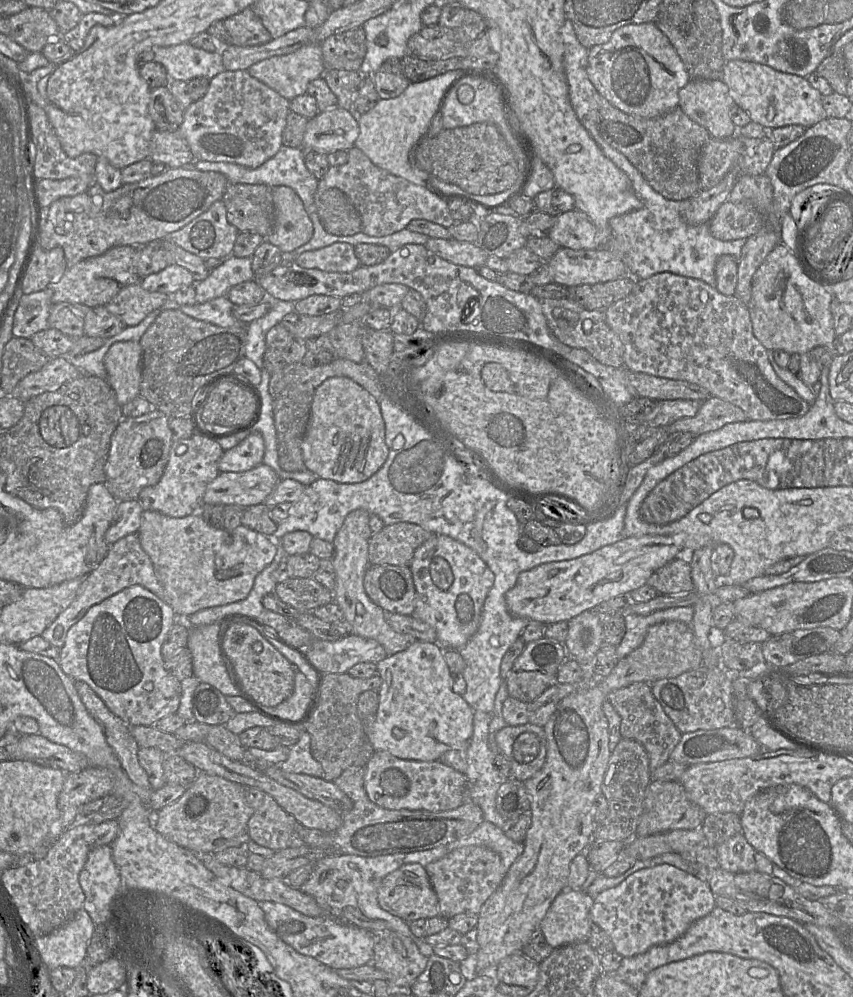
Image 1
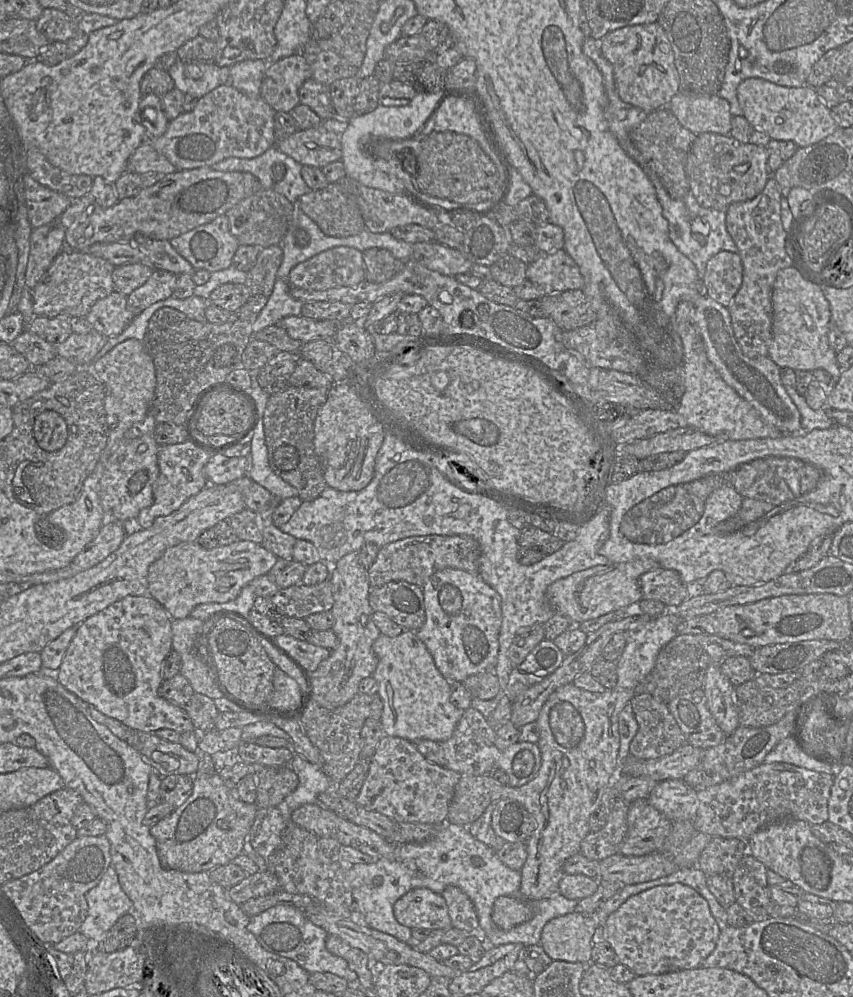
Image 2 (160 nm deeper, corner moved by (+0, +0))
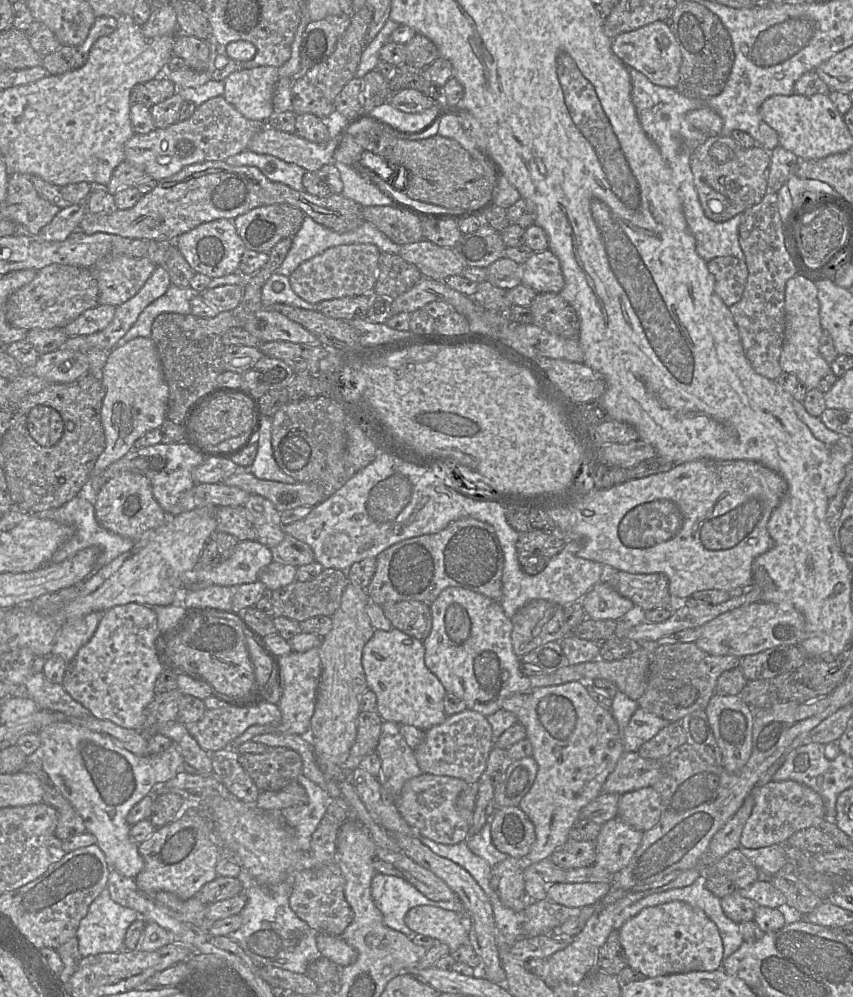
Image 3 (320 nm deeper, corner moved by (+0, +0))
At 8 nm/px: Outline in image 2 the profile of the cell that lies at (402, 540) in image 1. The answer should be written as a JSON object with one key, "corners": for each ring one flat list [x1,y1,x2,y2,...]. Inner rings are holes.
{"corners":[[426,535,408,537,379,549,376,560,367,570,369,583,373,588,393,581,405,581,422,588,432,574,445,568,479,574,480,556,479,543,469,536]]}

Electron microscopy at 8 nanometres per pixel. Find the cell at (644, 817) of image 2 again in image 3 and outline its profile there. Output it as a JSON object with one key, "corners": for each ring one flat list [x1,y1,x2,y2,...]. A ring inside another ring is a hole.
{"corners":[[615,817,601,825,594,840,596,859,594,865,615,874,625,868,640,846,643,832]]}

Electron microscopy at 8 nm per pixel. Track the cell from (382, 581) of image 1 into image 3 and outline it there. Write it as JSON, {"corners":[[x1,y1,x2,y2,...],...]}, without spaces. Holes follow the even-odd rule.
{"corners":[[408,600,385,603,382,606,391,625,420,641,426,639,432,628,430,606,421,601]]}

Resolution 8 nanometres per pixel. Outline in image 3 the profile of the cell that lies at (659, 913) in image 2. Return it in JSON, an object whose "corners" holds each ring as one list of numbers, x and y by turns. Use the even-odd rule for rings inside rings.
{"corners":[[683,901,646,907,628,919,618,931,628,967,644,977,714,971,724,962,724,945,716,924,704,911]]}

